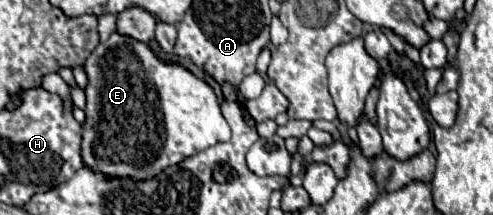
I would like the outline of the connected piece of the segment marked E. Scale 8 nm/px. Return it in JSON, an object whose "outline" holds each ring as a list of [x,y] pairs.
{"outline":[[[112,32],[106,42],[100,42],[84,62],[88,84],[86,94],[86,122],[82,124],[82,162],[108,178],[152,180],[164,168],[182,162],[218,142],[230,140],[230,126],[220,114],[218,98],[210,84],[192,74],[180,64],[162,62],[146,42],[134,40],[126,34]]]}

